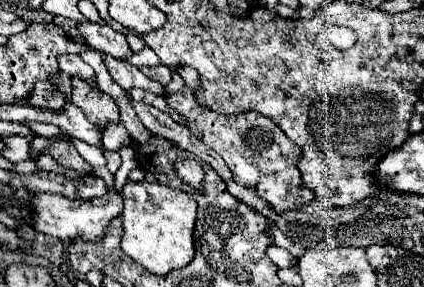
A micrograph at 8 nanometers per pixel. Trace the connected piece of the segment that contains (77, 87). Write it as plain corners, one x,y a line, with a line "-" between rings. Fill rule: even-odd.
72,76
70,80
72,80
72,104
76,104
92,124
104,130
110,124
118,122
118,106
110,96
102,94
88,80
82,80
78,76

